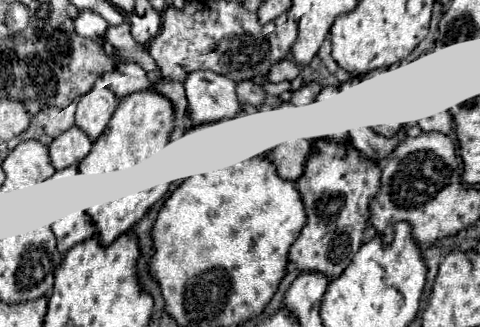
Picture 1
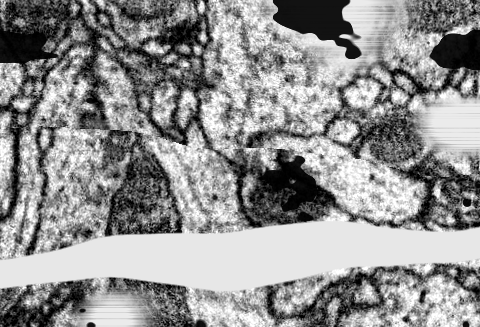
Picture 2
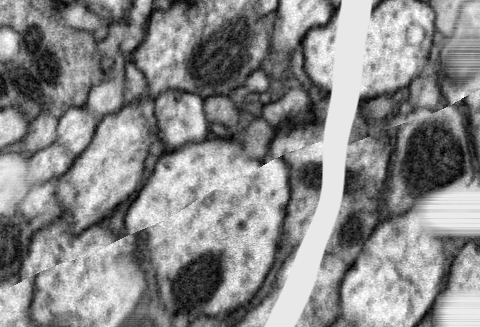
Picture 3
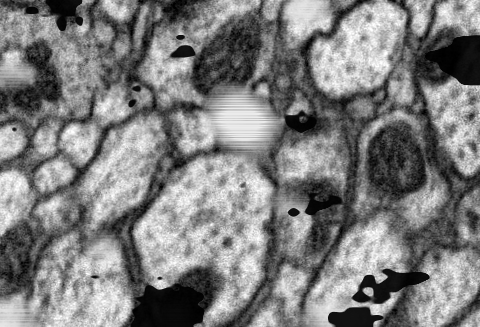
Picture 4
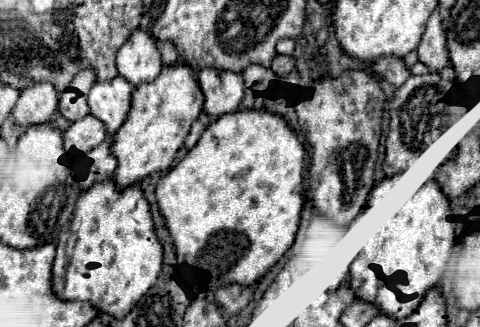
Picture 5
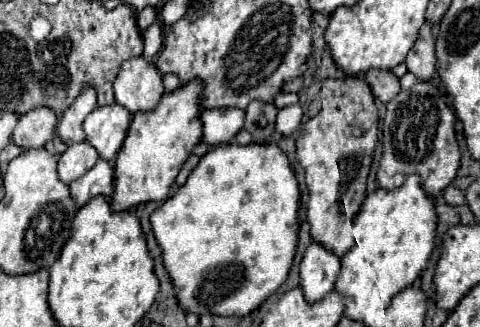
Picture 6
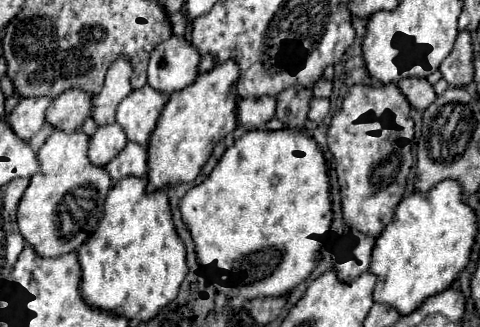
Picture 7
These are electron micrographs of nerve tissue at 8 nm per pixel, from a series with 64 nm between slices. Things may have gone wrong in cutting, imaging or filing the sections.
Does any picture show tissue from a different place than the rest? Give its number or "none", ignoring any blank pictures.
2

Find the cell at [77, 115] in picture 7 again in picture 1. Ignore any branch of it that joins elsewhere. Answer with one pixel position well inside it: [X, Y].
[5, 121]

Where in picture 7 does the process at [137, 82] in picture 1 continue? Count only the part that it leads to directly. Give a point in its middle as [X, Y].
[175, 66]

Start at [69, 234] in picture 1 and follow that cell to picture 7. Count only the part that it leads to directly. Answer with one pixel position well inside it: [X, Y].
[132, 160]

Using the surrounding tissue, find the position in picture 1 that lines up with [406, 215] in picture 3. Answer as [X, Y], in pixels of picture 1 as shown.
[394, 226]

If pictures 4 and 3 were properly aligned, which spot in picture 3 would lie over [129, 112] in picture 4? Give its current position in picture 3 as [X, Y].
[124, 97]

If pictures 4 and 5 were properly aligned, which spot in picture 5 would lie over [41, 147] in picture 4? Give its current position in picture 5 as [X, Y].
[68, 111]

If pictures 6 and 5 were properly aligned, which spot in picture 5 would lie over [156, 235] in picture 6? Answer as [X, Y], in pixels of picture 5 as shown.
[162, 200]

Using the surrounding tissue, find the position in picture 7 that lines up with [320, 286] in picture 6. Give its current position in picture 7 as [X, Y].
[347, 275]

